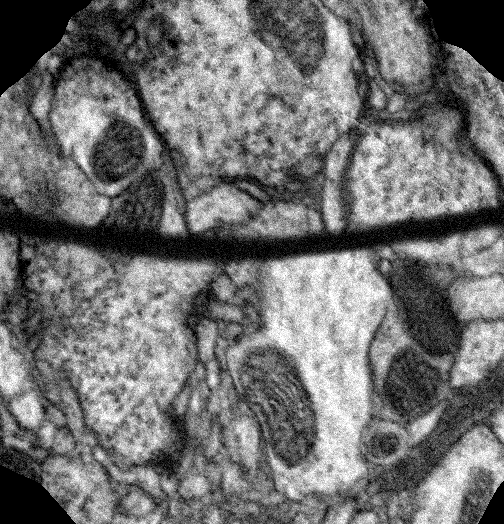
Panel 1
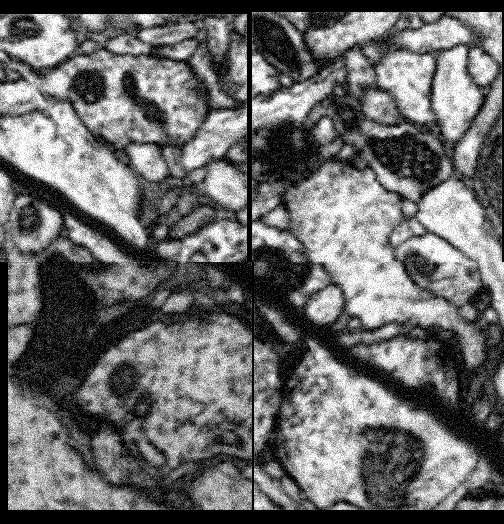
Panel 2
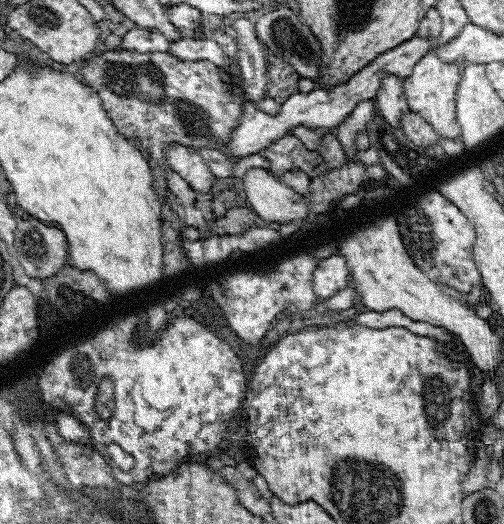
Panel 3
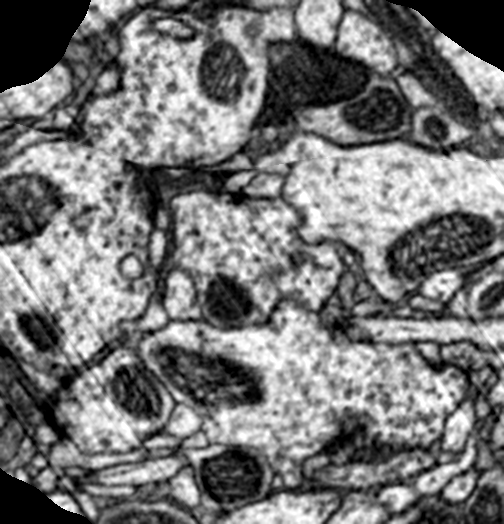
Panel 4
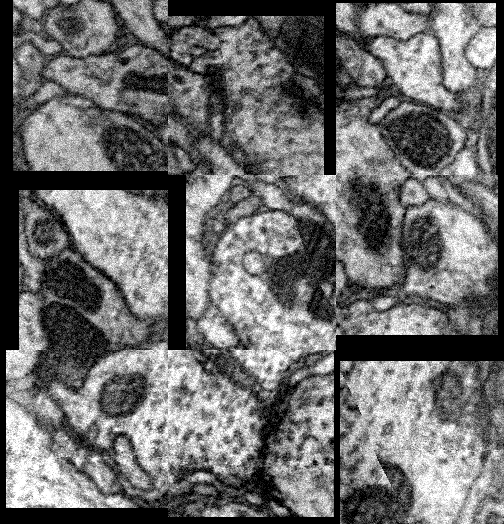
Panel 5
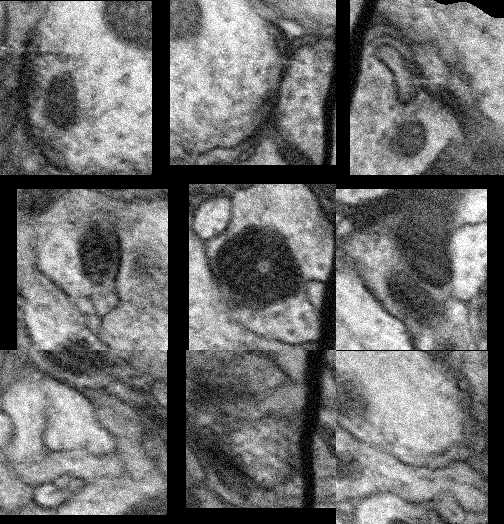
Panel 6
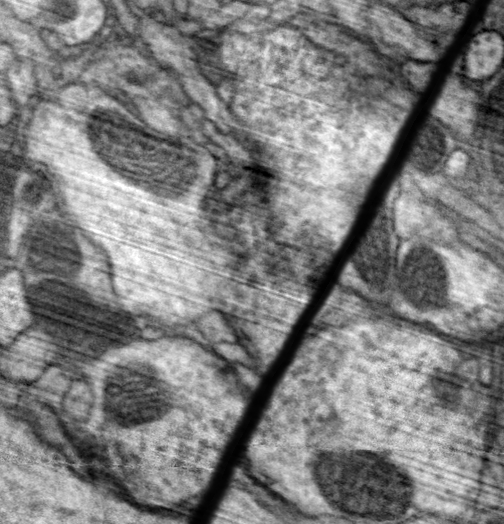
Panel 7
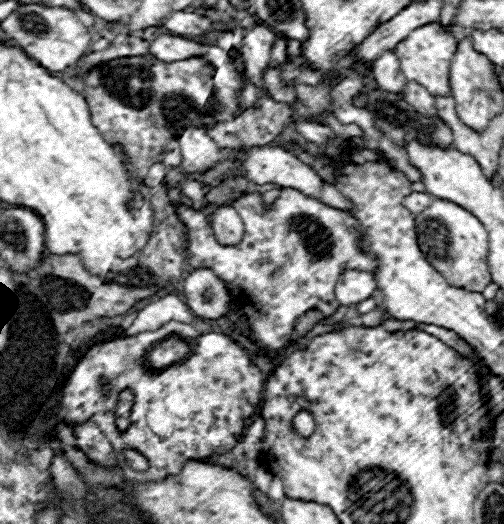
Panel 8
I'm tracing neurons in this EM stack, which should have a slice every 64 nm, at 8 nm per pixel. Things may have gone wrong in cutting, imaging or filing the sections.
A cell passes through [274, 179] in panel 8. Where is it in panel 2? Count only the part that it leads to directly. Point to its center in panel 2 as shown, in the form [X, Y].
[231, 189]

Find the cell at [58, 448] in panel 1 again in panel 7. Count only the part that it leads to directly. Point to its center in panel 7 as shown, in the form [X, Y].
[285, 10]

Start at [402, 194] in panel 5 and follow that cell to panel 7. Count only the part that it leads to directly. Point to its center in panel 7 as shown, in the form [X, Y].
[410, 215]

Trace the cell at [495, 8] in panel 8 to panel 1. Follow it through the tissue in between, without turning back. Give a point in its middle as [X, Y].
[12, 371]

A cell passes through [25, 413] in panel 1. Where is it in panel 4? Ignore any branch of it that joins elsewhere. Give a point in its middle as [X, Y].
[396, 498]

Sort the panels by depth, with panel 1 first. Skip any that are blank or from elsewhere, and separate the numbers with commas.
1, 7, 4, 5, 6, 2, 3, 8

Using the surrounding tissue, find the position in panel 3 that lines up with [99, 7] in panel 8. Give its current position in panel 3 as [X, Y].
[109, 2]

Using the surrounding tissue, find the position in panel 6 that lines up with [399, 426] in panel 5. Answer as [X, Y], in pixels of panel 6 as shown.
[112, 81]

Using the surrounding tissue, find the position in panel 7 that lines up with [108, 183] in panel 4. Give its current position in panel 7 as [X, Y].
[276, 427]

